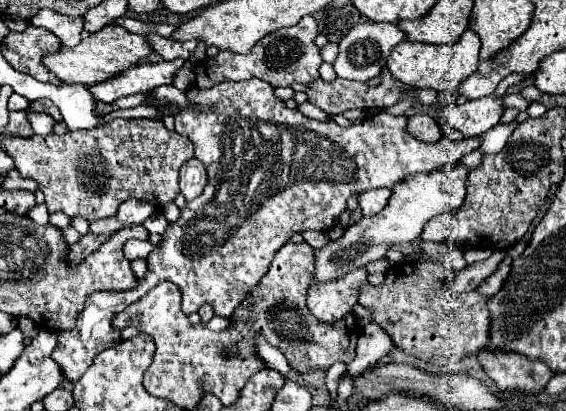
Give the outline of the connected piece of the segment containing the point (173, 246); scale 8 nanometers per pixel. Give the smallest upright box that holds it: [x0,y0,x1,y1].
[51,80,479,382]

